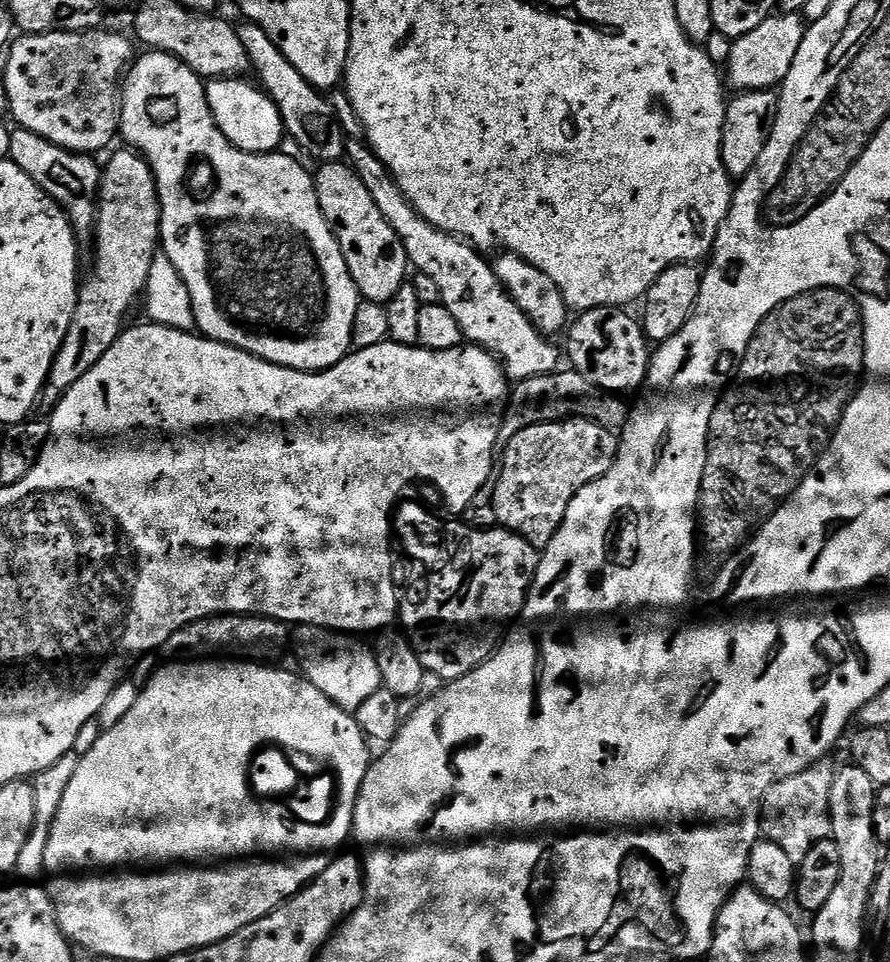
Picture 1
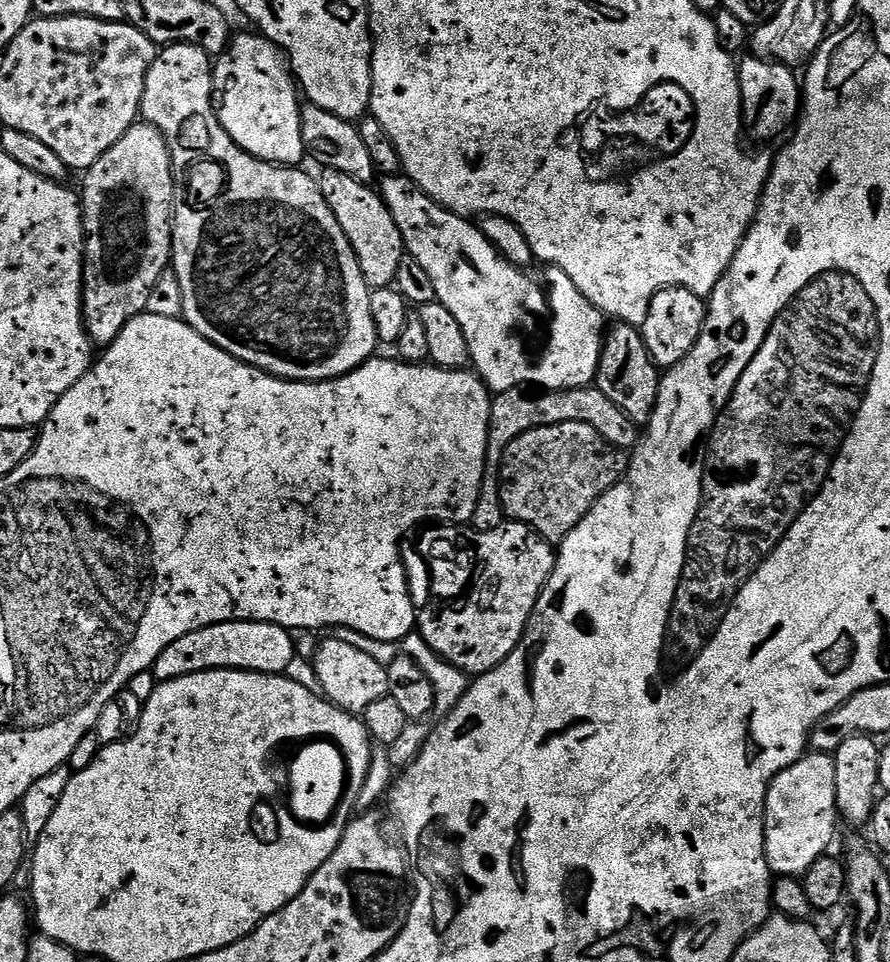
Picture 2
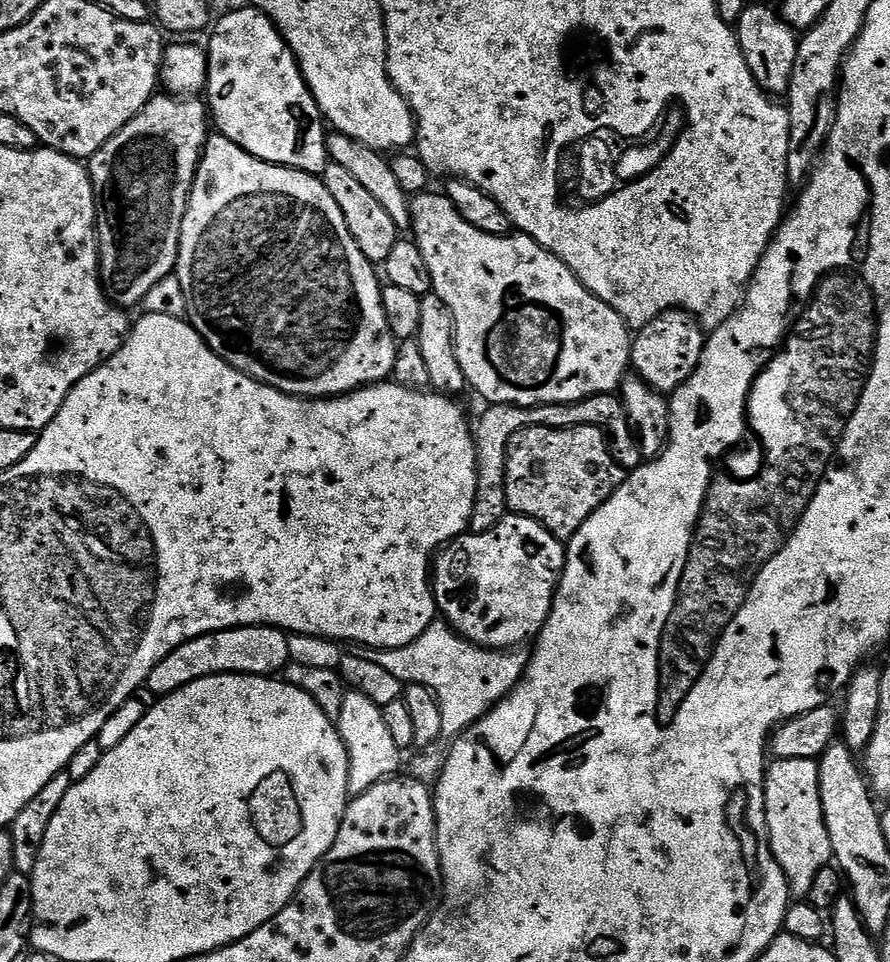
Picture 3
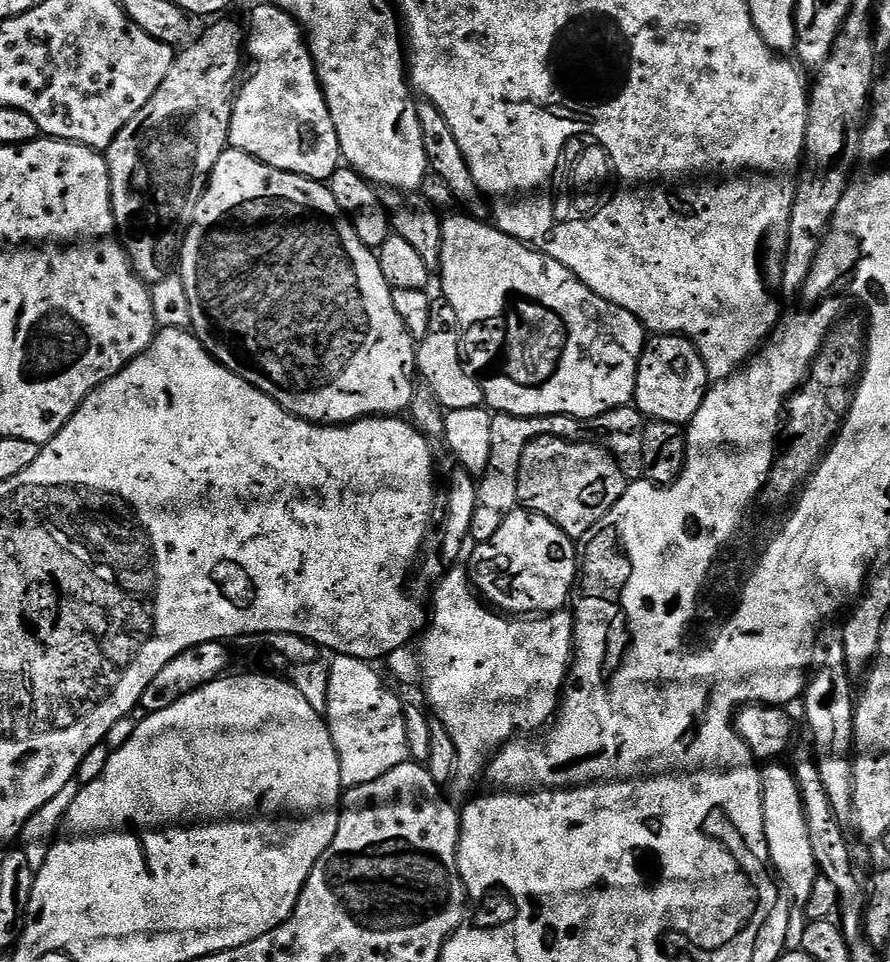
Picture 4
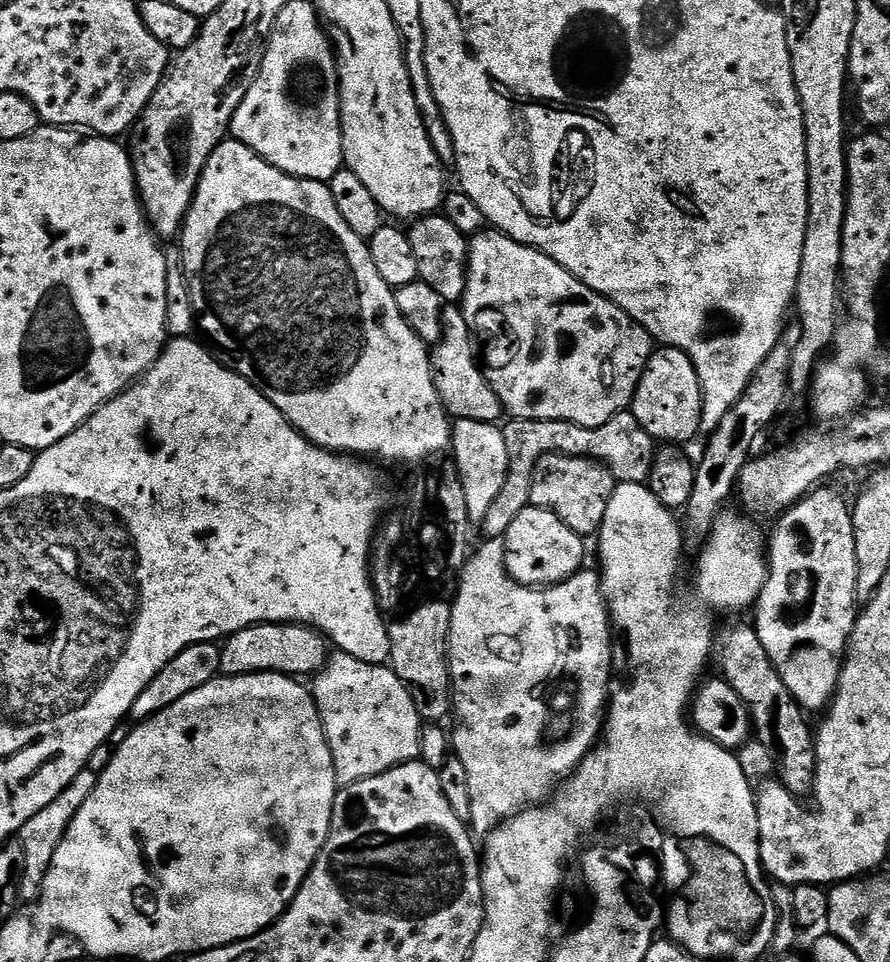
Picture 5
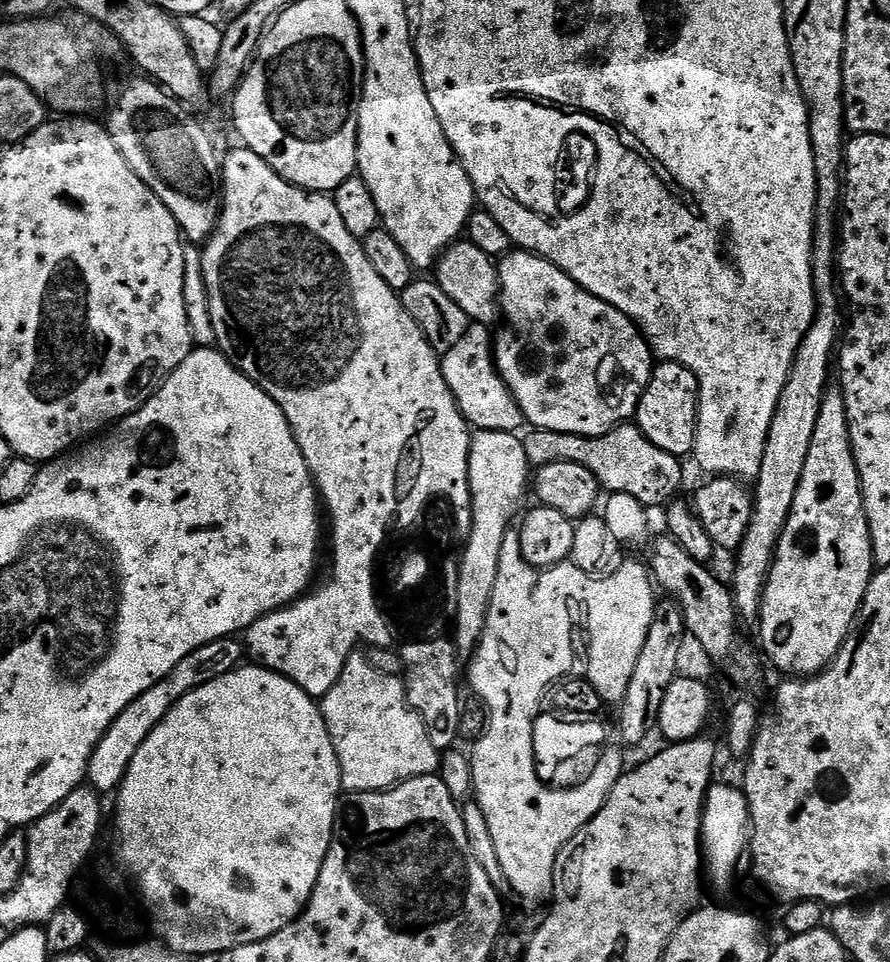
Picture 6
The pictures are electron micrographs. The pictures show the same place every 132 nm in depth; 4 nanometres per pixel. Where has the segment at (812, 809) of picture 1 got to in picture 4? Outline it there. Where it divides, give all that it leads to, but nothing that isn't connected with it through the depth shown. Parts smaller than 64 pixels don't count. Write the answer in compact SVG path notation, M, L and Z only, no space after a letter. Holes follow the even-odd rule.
M768 762L759 769L762 810L764 811L764 840L768 844L768 858L775 875L782 881L793 917L804 914L803 904L810 898L810 890L818 875L814 850L810 850L809 831L806 830L802 798L791 771L784 765Z

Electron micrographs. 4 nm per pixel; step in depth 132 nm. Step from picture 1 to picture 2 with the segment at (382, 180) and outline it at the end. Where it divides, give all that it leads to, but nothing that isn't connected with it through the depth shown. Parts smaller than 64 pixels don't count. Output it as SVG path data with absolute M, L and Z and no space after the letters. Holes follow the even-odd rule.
M392 174L387 180L388 185L382 188L384 204L400 228L407 255L411 259L413 256L417 266L428 275L436 291L435 299L458 318L458 326L462 326L462 334L468 343L471 367L488 385L489 393L520 390L528 386L524 384L537 384L540 390L563 392L565 388L589 387L595 381L606 341L606 317L580 293L568 276L550 280L552 289L547 300L543 290L530 277L523 276L525 273L519 267L505 260L481 229L472 225L471 219L434 203L407 178Z

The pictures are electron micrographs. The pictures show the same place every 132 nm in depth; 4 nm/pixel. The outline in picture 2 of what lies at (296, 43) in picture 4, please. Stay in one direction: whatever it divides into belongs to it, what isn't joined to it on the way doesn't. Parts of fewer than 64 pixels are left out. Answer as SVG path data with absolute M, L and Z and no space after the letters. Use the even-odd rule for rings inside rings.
M237 35L229 43L223 55L215 61L212 91L218 101L216 117L220 119L220 125L226 130L228 137L243 152L249 152L256 159L263 160L273 166L299 165L299 160L305 159L306 153L302 142L302 126L300 125L302 100L298 95L298 85L280 49L267 40L265 36L250 35Z

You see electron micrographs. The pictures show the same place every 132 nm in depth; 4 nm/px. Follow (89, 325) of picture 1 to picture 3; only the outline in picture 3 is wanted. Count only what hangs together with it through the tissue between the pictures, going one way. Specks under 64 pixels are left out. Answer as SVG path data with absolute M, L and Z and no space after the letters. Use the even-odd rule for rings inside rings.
M157 94L129 124L122 126L98 154L87 161L96 199L96 241L100 243L100 282L113 304L132 310L167 276L176 270L180 253L182 218L188 209L188 195L200 164L200 154L210 135L210 113L200 98L177 98Z

